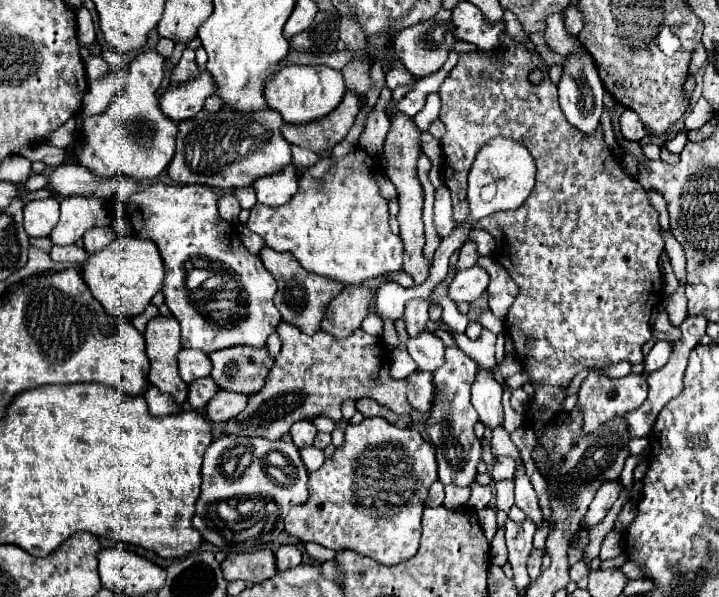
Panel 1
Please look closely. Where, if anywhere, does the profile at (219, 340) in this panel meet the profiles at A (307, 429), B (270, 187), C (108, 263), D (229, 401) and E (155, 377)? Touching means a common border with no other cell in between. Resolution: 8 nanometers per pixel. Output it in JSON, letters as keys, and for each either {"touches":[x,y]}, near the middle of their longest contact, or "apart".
{"A":"apart","B":"apart","C":{"touches":[159,253]},"D":"apart","E":{"touches":[180,329]}}

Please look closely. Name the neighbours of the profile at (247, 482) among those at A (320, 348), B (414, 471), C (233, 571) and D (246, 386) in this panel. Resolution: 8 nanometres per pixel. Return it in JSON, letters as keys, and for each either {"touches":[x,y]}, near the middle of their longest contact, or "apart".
{"A":{"touches":[252,436]},"B":{"touches":[298,504]},"C":{"touches":[248,551]},"D":"apart"}

